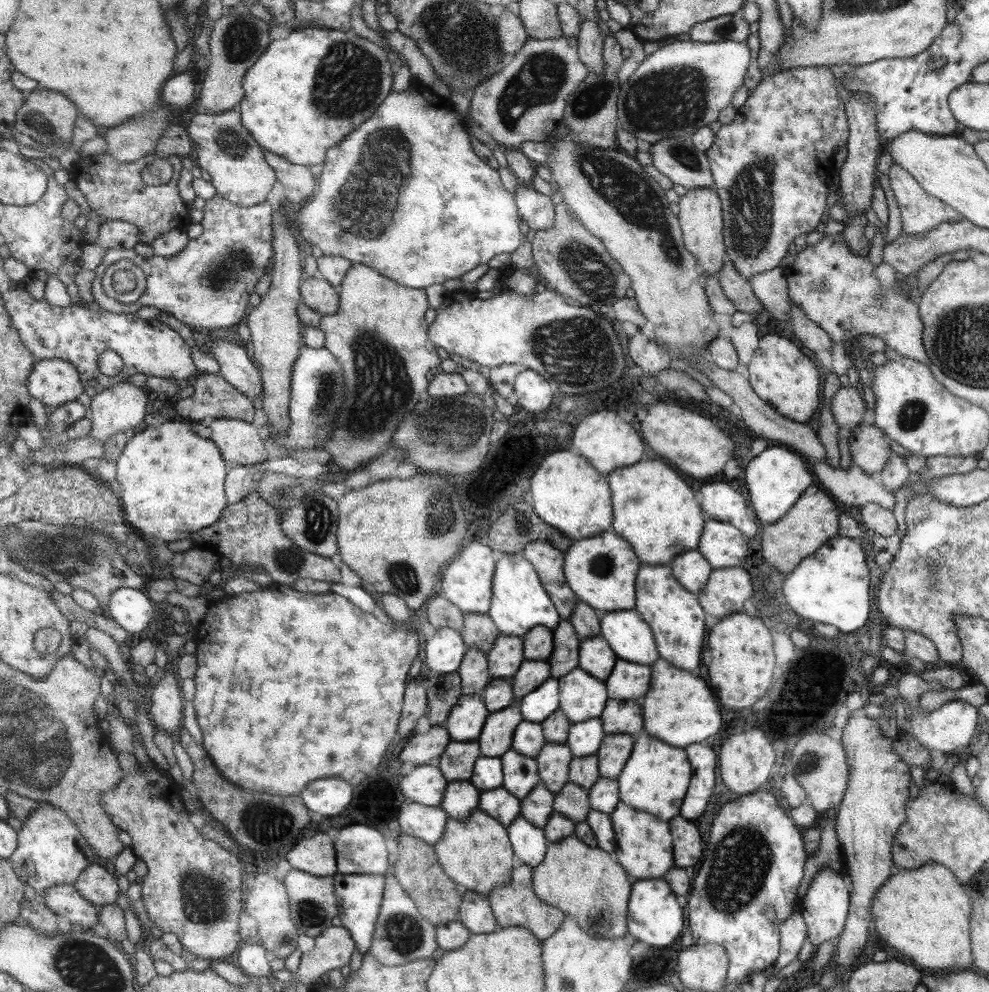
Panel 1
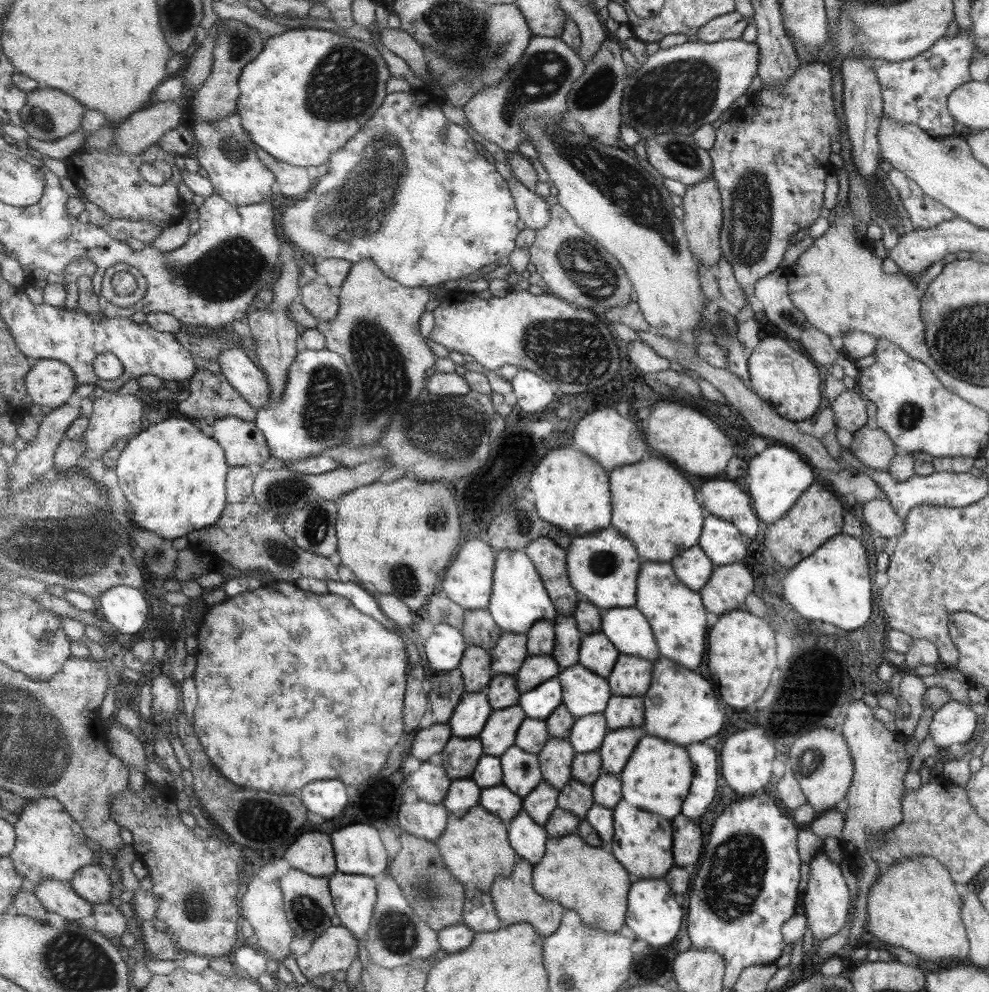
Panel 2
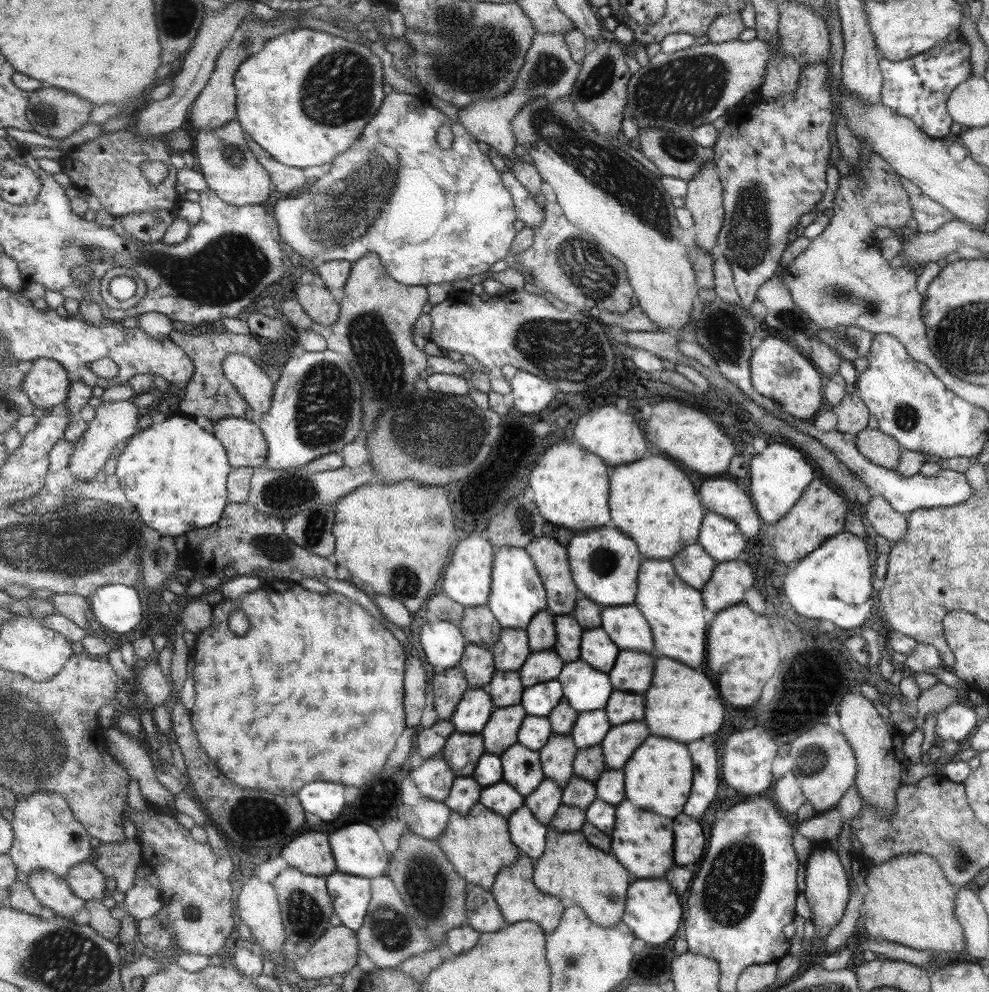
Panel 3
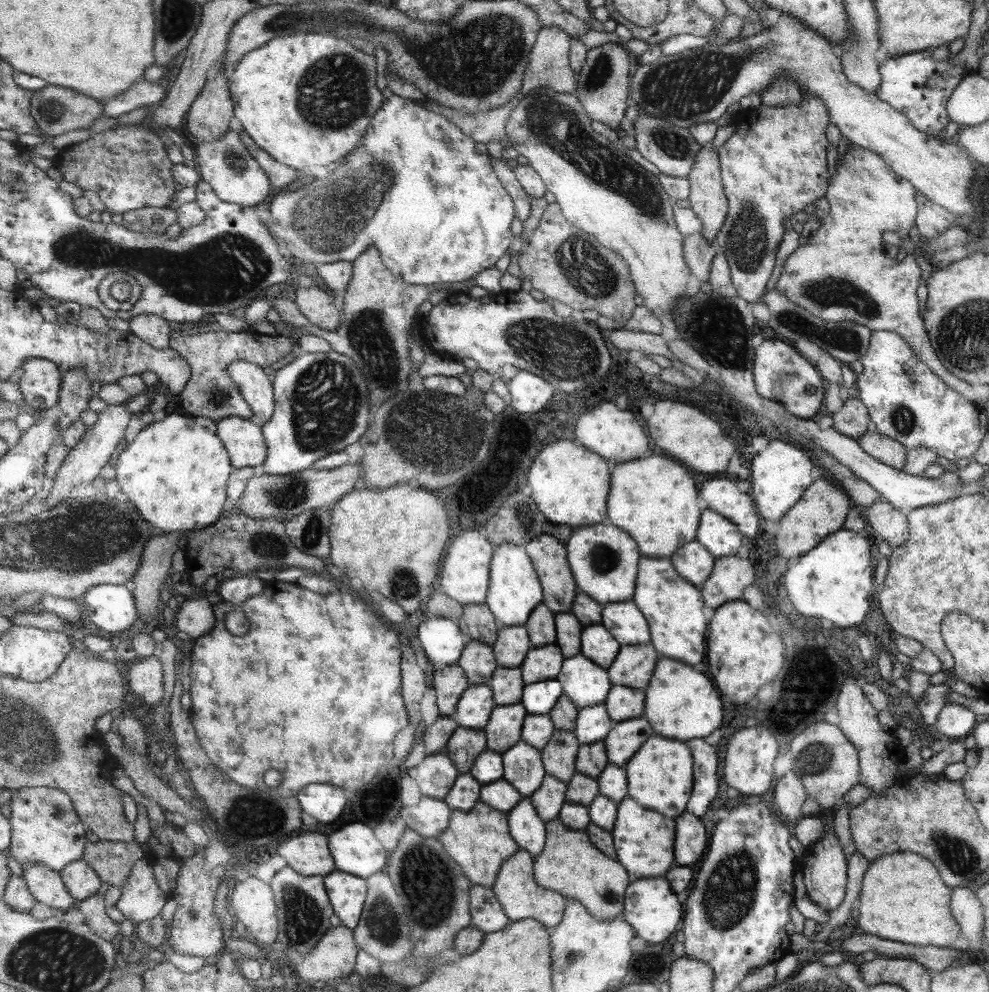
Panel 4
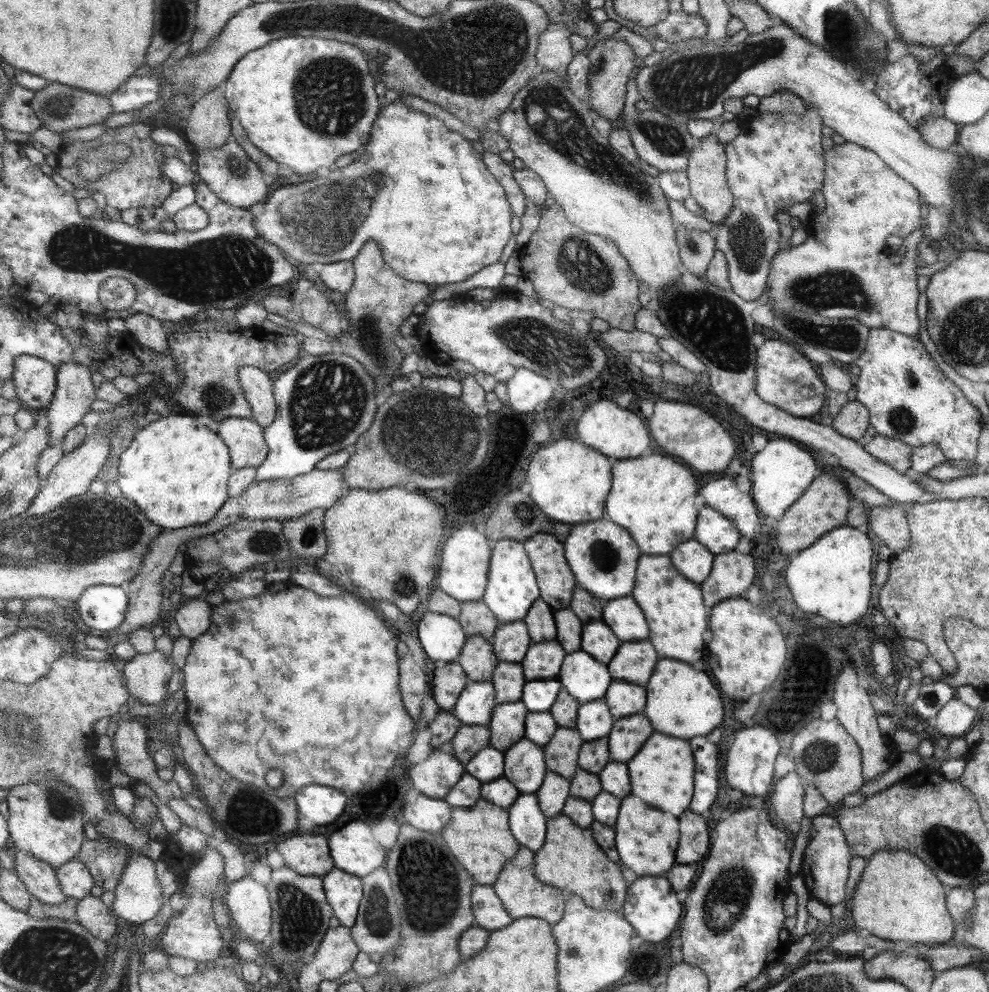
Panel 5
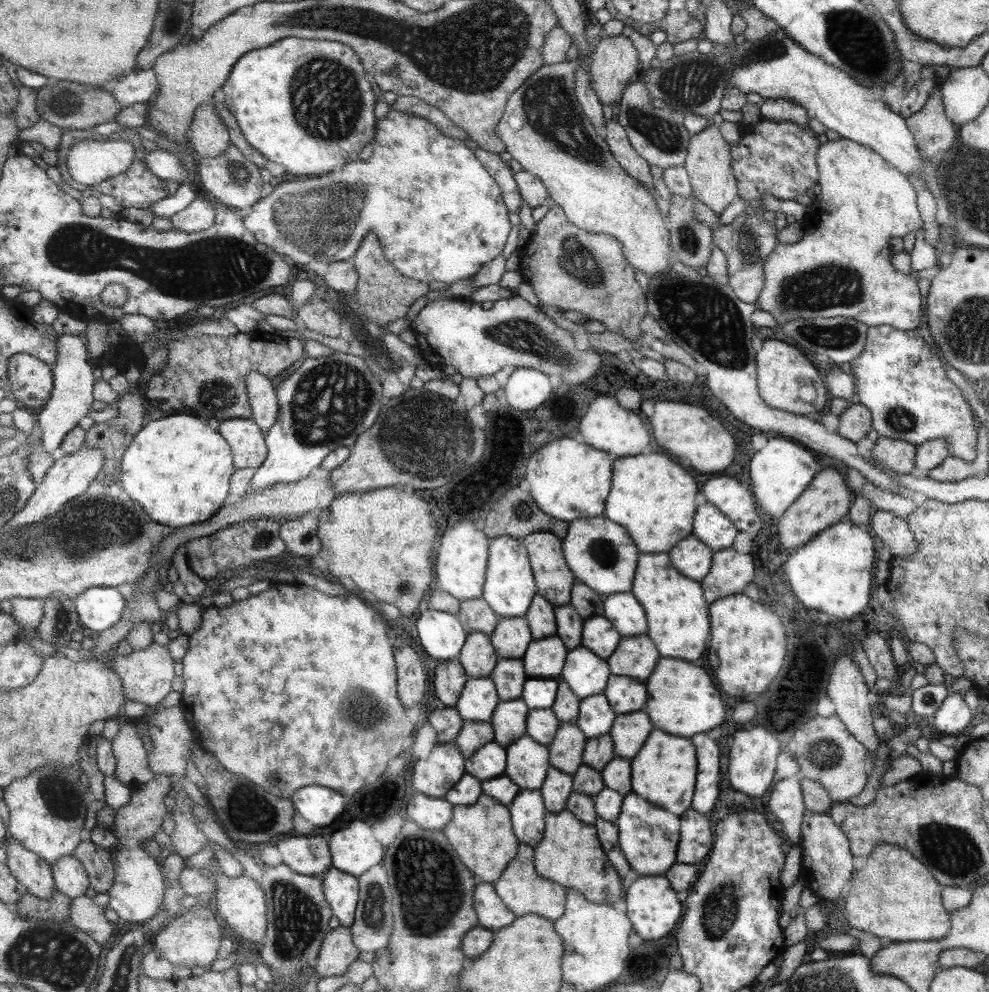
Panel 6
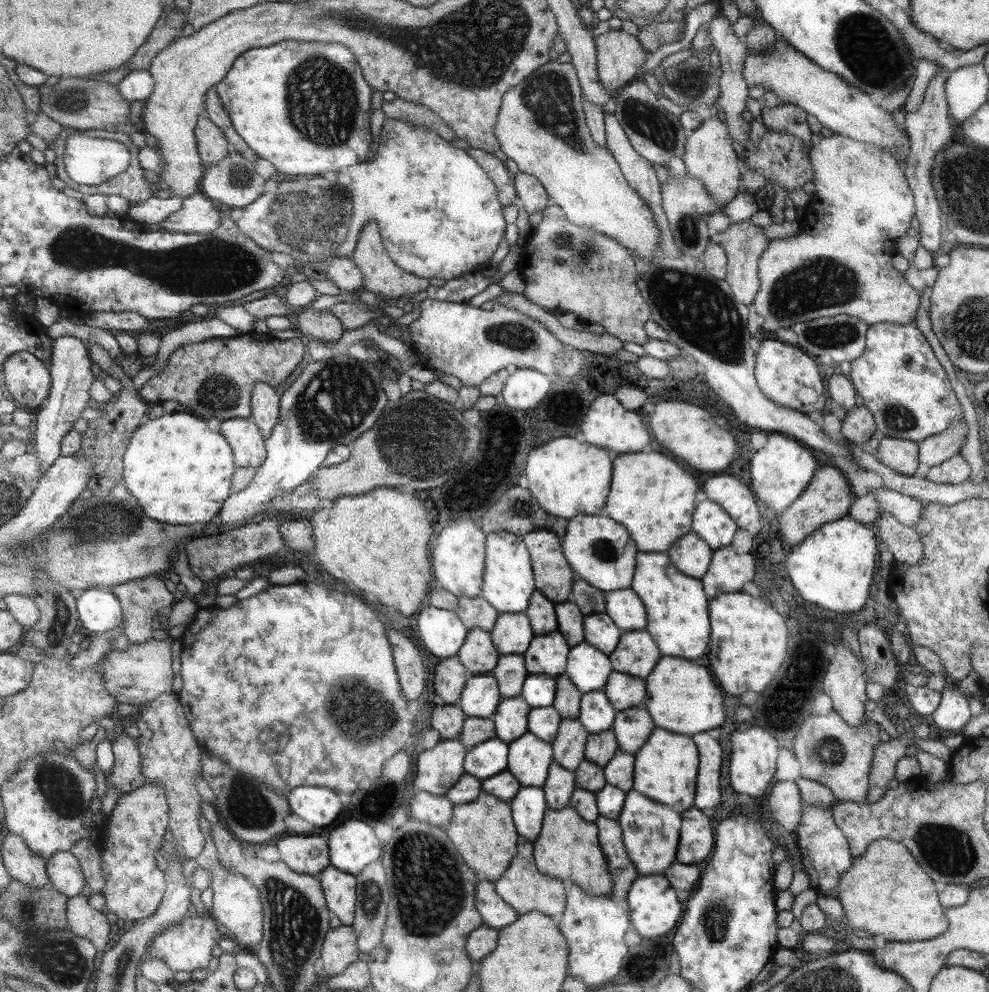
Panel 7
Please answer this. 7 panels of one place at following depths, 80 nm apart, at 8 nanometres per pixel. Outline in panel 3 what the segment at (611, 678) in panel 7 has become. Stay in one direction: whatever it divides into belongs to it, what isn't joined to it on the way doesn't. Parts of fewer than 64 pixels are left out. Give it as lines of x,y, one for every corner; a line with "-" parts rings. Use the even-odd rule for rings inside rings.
613,690
604,711
612,726
643,720
643,698
641,694

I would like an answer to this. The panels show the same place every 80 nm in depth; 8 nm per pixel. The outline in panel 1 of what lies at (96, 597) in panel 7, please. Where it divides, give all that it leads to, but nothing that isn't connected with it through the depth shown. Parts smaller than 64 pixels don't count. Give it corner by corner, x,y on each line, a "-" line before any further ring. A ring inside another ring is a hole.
125,587
113,592
107,607
109,614
131,635
149,626
151,618
157,615
155,606
140,589

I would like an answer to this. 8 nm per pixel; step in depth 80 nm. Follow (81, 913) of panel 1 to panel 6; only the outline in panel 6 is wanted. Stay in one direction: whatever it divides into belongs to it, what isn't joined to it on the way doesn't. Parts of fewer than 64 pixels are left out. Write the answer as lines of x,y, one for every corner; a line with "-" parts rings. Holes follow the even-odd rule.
16,838
6,843
5,849
6,865
26,890
35,896
52,899
56,880
50,862
25,848

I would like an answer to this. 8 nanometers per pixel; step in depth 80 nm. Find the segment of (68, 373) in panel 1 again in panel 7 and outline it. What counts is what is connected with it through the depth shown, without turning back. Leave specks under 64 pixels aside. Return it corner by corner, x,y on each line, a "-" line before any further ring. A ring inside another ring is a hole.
32,352
11,355
4,364
4,382
22,406
44,405
52,391
50,365

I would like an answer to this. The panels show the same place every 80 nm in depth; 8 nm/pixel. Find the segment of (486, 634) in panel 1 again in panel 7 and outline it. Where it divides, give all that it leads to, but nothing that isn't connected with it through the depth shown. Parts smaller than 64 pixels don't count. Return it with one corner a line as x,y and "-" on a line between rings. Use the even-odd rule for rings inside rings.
461,597
456,613
464,620
468,629
484,628
492,632
499,612
485,597

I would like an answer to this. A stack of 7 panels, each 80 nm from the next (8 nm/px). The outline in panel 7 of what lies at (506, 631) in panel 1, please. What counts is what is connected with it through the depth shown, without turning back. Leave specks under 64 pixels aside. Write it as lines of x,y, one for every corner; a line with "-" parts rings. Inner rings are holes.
511,532
488,534
486,543
486,570
481,596
485,597
501,613
526,612
536,588
536,576
532,556
524,536

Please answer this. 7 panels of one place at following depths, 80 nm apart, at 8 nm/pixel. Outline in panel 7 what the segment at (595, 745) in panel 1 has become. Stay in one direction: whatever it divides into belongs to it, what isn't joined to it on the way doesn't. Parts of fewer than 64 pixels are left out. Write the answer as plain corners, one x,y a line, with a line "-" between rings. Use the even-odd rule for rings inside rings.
603,689
581,695
579,721
589,734
597,734
611,728
616,711

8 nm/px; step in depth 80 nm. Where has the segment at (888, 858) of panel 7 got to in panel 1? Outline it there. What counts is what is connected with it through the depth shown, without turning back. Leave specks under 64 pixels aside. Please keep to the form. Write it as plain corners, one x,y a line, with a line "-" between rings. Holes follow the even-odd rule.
925,863
890,874
871,902
872,934
877,940
906,954
919,969
931,969
939,975
947,968
951,972
973,968
969,936
971,900
951,873
945,865

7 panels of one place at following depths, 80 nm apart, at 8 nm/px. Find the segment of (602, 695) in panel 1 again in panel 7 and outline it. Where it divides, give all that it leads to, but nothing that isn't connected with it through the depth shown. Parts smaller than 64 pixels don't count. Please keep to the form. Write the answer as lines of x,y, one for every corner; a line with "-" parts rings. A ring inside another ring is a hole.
584,642
570,648
564,673
585,694
603,689
613,671
609,656

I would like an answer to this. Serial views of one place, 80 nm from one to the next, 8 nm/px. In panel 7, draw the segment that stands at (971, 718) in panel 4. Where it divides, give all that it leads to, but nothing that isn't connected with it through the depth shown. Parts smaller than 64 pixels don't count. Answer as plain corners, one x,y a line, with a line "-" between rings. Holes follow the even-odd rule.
957,688
942,689
937,708
930,714
933,724
942,730
961,732
963,726
969,722
969,704
967,698

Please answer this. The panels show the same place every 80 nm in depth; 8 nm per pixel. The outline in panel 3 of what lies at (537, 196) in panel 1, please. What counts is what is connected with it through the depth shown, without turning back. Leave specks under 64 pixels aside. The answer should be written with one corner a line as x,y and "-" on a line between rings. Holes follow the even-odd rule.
512,170
501,173
504,185
512,192
518,218
531,229
538,227
543,216
542,207
535,202
533,194
529,192
528,188
525,188

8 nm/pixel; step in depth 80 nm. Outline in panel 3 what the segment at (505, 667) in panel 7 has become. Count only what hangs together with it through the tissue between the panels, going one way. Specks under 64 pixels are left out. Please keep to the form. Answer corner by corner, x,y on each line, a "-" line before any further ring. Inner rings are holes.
497,671
488,686
499,708
521,705
525,689
520,671

